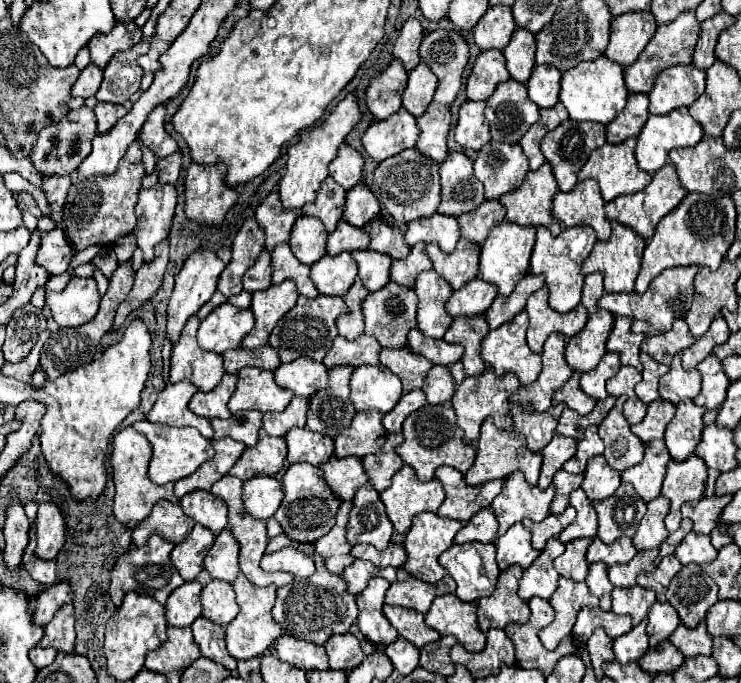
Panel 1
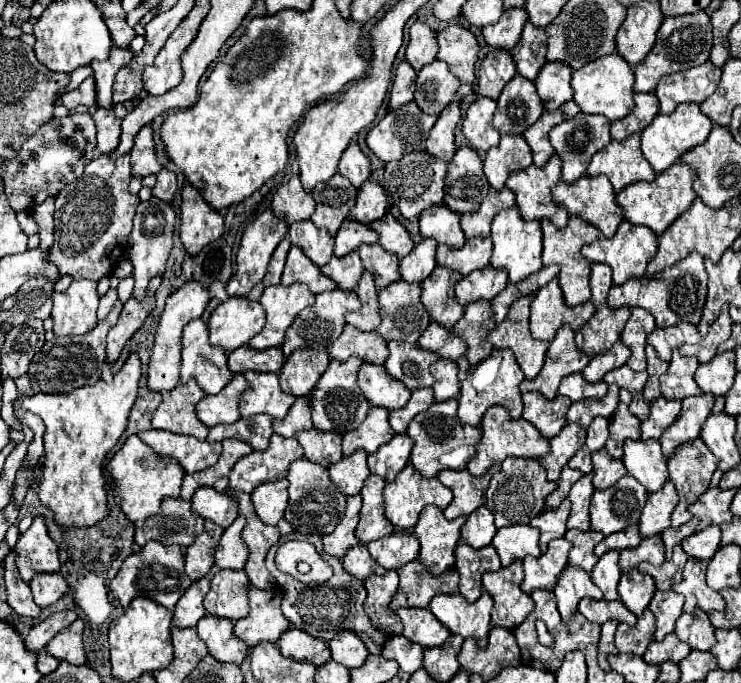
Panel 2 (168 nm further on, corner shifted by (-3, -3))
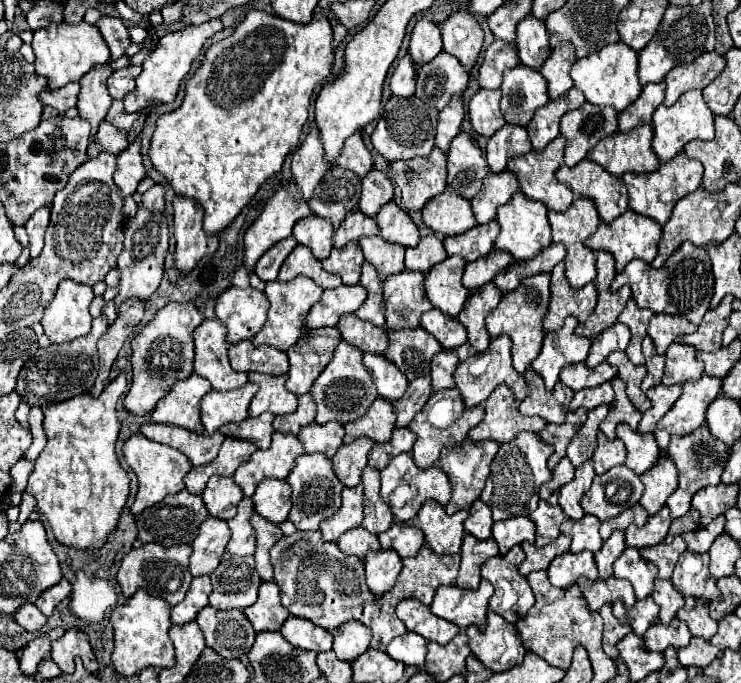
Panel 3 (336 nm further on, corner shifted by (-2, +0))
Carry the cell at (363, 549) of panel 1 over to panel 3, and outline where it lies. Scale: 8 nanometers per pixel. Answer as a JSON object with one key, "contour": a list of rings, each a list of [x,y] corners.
{"contour":[[[404,522],[394,524],[390,530],[382,532],[378,538],[382,548],[394,548],[400,554],[400,558],[416,556],[424,544],[424,532],[418,526],[404,524]]]}

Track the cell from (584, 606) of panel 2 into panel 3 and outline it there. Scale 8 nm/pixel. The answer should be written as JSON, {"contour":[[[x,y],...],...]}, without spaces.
{"contour":[[[582,576],[578,580],[578,586],[582,588],[582,594],[588,600],[590,610],[600,610],[602,604],[616,602],[616,600],[622,600],[626,606],[634,606],[636,602],[632,584],[616,576],[610,576],[606,580],[596,580],[596,582],[590,582]]]}

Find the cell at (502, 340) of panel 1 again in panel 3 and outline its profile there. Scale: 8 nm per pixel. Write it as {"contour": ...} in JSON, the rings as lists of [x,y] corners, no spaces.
{"contour":[[[534,274],[526,276],[514,292],[504,294],[500,304],[486,316],[486,330],[492,338],[500,334],[508,334],[512,338],[512,360],[516,372],[520,374],[530,366],[534,356],[538,356],[540,352],[544,336],[542,318],[548,312],[548,304],[550,304],[550,274]]]}

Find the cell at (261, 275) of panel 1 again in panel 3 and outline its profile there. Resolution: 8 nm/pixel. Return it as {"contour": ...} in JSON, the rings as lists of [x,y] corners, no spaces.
{"contour":[[[294,236],[278,242],[278,244],[274,244],[274,246],[272,246],[268,252],[264,252],[264,254],[260,256],[260,260],[256,262],[254,274],[256,274],[260,280],[264,280],[264,282],[276,280],[282,262],[284,262],[286,256],[292,252],[292,248],[296,248],[296,244],[298,244],[298,242],[296,242]]]}

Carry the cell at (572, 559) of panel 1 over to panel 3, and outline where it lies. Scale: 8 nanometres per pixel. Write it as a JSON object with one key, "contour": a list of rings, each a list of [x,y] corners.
{"contour":[[[586,514],[580,520],[566,520],[560,530],[562,534],[568,534],[572,538],[570,552],[582,552],[582,550],[598,552],[602,546],[598,528],[600,528],[600,520],[596,516]]]}

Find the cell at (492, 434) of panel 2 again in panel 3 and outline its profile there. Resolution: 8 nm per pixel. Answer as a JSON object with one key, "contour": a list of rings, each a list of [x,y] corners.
{"contour":[[[498,386],[490,398],[484,402],[486,416],[474,426],[468,436],[474,442],[494,440],[494,442],[510,442],[518,432],[542,432],[546,422],[542,418],[528,418],[518,412],[518,402],[514,392],[508,386]]]}

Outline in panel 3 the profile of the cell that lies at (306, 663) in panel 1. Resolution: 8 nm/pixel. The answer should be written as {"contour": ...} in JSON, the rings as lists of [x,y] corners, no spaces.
{"contour":[[[290,616],[284,624],[282,624],[282,636],[304,650],[314,650],[314,652],[326,652],[332,650],[332,634],[320,626],[316,626],[314,622],[306,620],[306,618],[298,618],[298,616]]]}

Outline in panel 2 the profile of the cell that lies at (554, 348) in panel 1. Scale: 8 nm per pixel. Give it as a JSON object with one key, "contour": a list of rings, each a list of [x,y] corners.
{"contour":[[[561,327],[547,349],[547,357],[541,373],[533,381],[523,381],[519,389],[521,393],[539,391],[545,399],[555,399],[561,379],[579,373],[587,363],[589,357],[577,351],[575,347],[573,331],[569,327]]]}

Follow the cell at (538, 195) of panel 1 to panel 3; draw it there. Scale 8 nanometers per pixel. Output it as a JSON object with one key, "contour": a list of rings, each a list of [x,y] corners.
{"contour":[[[560,134],[560,136],[554,138],[546,148],[542,148],[542,150],[532,150],[532,152],[528,152],[526,156],[518,156],[518,158],[508,160],[508,170],[518,176],[518,180],[520,180],[520,190],[522,190],[528,198],[540,200],[540,202],[544,202],[550,210],[558,210],[558,212],[566,210],[566,208],[572,204],[572,200],[574,200],[574,192],[572,192],[566,184],[558,182],[556,176],[554,176],[556,170],[558,170],[558,166],[560,166],[560,162],[562,162],[566,142],[568,142],[568,140]]]}

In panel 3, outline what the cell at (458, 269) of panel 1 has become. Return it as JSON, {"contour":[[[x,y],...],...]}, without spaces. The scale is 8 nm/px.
{"contour":[[[496,220],[488,224],[478,224],[458,236],[446,236],[444,238],[444,248],[448,256],[462,256],[466,262],[474,262],[488,254],[494,248],[494,240],[500,232],[500,226]]]}

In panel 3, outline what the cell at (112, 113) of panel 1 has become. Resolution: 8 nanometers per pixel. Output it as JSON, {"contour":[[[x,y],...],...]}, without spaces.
{"contour":[[[102,122],[100,128],[98,128],[98,136],[96,136],[96,140],[88,146],[88,158],[98,156],[100,152],[120,154],[126,146],[128,146],[126,132],[114,128],[114,126],[108,124],[108,122]]]}

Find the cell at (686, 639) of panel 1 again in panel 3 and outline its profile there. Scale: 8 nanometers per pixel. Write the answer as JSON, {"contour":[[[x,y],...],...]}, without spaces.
{"contour":[[[686,598],[686,604],[678,610],[678,618],[688,624],[692,636],[710,640],[716,632],[716,620],[710,618],[706,604],[708,602],[702,598]]]}

